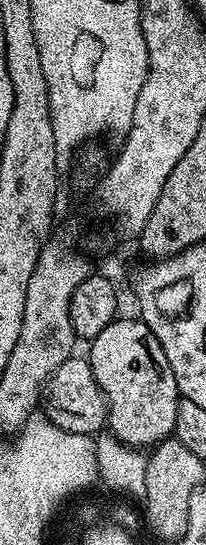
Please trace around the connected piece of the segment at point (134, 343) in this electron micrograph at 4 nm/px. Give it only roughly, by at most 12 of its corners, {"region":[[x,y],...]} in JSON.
{"region":[[140,318],[89,341],[108,432],[133,450],[173,437],[180,393]]}

